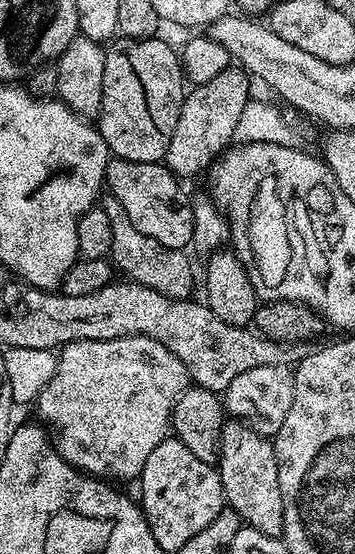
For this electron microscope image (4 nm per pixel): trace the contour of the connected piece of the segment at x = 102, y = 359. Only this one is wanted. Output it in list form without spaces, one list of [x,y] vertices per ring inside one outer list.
[[[125,335],[119,339],[85,339],[84,341],[68,343],[61,348],[58,355],[58,368],[54,370],[54,376],[44,385],[36,398],[39,415],[37,418],[43,424],[49,425],[51,428],[54,426],[58,430],[58,439],[56,435],[58,451],[64,457],[64,461],[71,463],[76,470],[85,471],[86,474],[93,475],[95,479],[103,481],[118,481],[114,479],[137,480],[144,469],[144,461],[148,461],[148,457],[156,449],[156,445],[160,445],[160,441],[168,438],[168,432],[171,430],[174,418],[174,406],[177,405],[178,399],[186,391],[187,386],[186,366],[179,361],[176,353],[172,353],[164,345],[160,345],[160,341],[150,339],[147,335]]]

